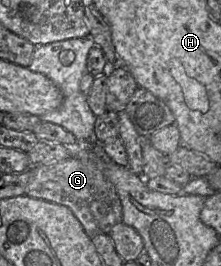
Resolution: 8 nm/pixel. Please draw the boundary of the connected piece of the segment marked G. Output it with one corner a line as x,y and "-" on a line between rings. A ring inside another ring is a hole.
68,158
54,164
32,165
28,172
29,180
25,195
68,207
91,239
98,235
110,235
114,227
122,223
119,194
92,161

